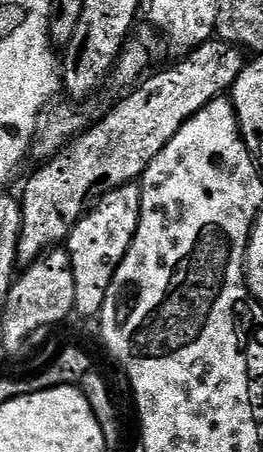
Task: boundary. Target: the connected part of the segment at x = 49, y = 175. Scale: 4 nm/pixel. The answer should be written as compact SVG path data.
M220 40L204 42L202 46L190 50L177 60L174 66L169 66L158 74L150 73L140 85L126 93L130 94L122 102L117 102L110 108L106 118L99 119L94 126L92 123L68 146L64 146L55 157L38 165L36 167L38 170L26 180L25 191L19 194L21 235L17 245L18 263L28 264L41 257L45 251L60 247L76 228L80 218L85 217L87 207L90 205L89 194L98 199L115 188L136 183L144 174L145 167L151 164L151 160L155 160L155 156L159 156L159 152L163 152L163 148L167 148L171 136L175 136L175 132L179 132L179 128L187 124L187 120L191 120L195 112L199 112L226 92L232 91L239 72L243 72L247 64L247 58L244 56L246 57L242 47L233 46L230 42Z

